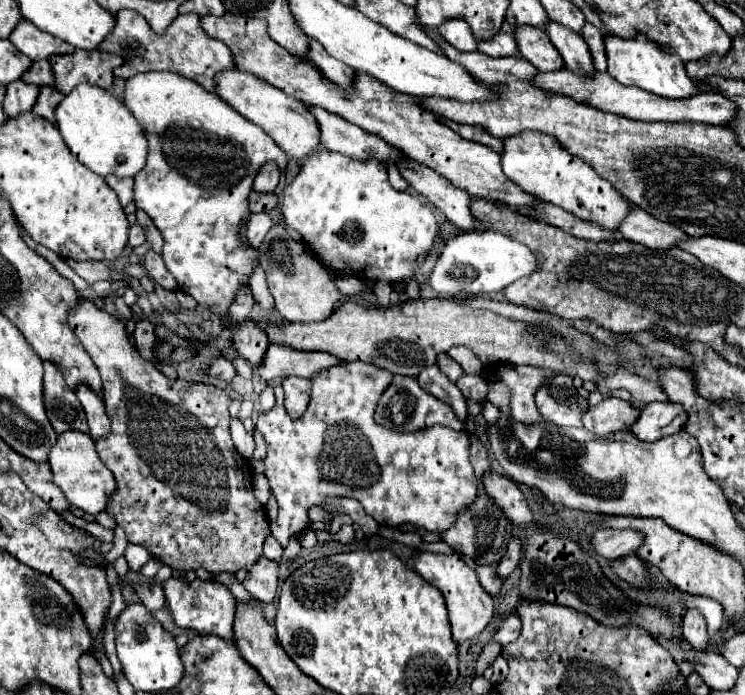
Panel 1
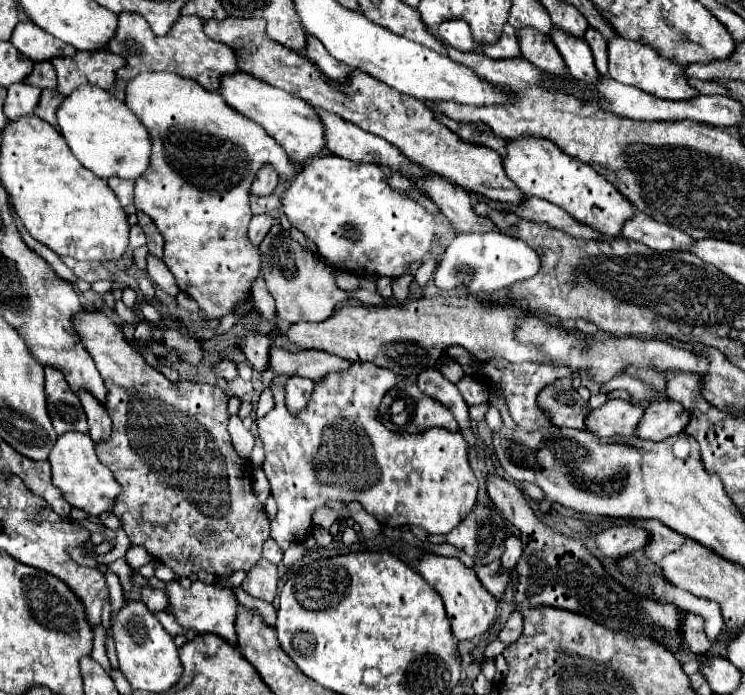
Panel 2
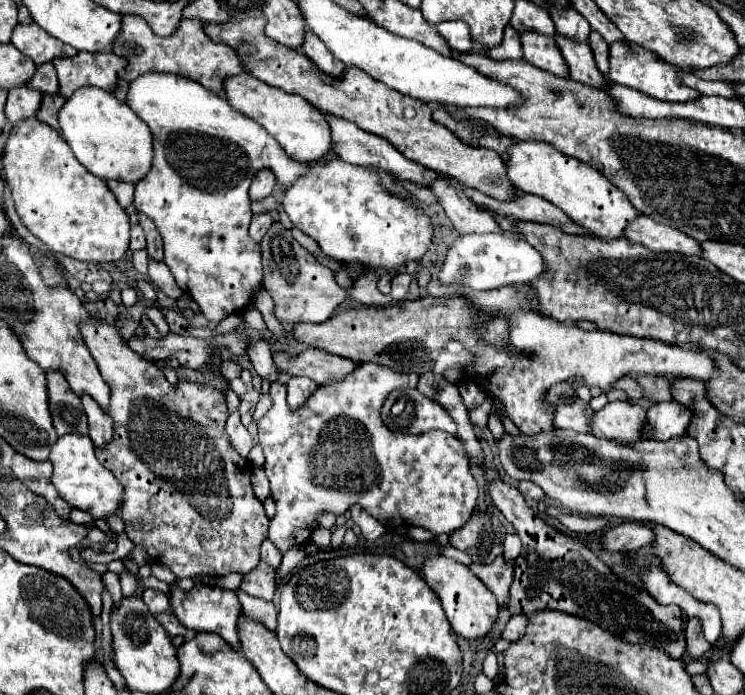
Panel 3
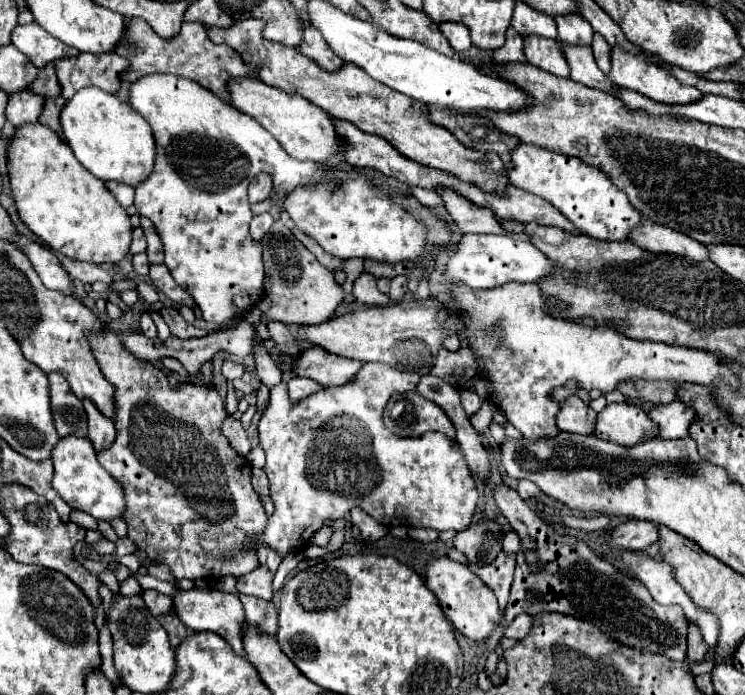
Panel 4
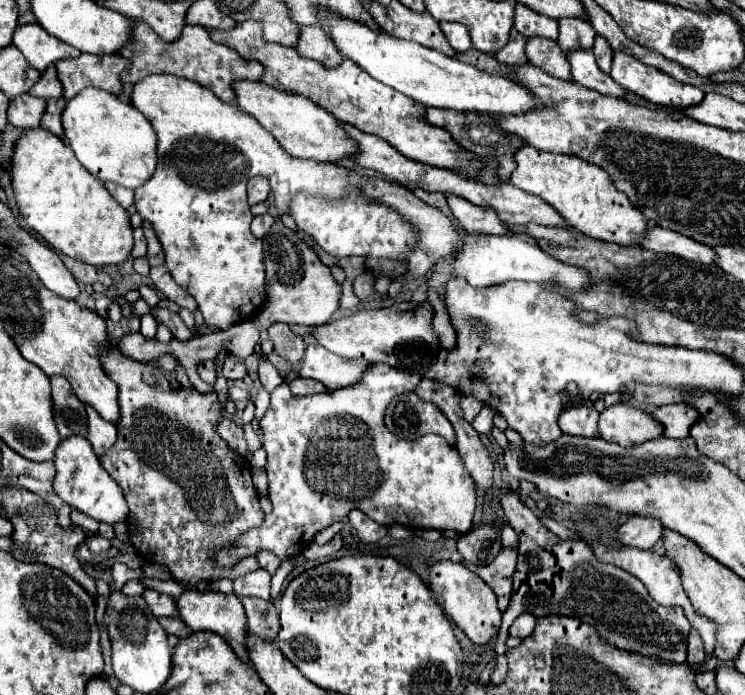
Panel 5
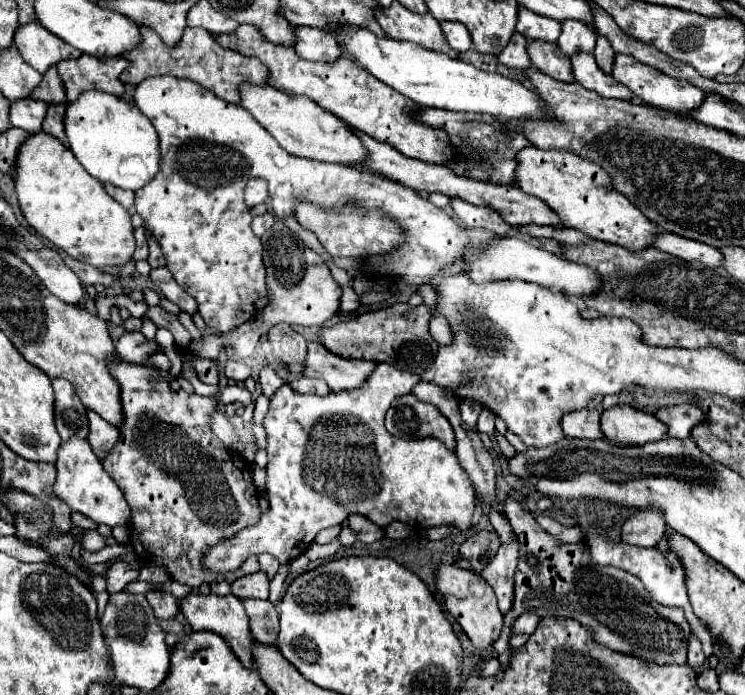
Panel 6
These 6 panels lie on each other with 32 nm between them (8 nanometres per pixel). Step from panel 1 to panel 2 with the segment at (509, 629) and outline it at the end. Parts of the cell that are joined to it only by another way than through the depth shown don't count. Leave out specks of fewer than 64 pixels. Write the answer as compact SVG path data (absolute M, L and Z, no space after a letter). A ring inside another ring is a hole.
M514 611L508 621L504 624L504 628L500 630L500 634L496 636L498 640L502 640L504 644L510 644L510 642L516 642L518 636L523 632L523 618L522 615Z

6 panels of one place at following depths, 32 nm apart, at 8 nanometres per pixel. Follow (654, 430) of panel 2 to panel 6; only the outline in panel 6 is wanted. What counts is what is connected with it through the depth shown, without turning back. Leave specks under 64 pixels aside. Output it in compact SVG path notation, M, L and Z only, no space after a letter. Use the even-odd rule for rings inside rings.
M678 404L678 406L666 406L660 408L654 414L660 422L668 426L668 436L672 438L688 438L690 430L702 422L702 410L694 404Z

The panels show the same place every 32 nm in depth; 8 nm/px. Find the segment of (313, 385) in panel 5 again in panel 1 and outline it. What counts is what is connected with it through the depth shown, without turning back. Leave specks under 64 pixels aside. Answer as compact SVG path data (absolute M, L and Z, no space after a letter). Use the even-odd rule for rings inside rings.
M288 376L282 380L282 388L286 394L286 412L292 420L298 420L306 408L310 398L310 380L300 380L298 376Z

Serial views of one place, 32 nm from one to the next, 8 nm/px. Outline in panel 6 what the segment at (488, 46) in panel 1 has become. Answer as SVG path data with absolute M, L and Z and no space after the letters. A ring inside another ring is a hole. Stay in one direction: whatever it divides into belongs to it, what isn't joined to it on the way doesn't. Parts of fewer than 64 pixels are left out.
M514 32L508 46L498 54L498 60L510 68L526 70L530 66L530 58L526 54L526 44L528 44L528 40L524 40L524 36L520 36L520 32Z

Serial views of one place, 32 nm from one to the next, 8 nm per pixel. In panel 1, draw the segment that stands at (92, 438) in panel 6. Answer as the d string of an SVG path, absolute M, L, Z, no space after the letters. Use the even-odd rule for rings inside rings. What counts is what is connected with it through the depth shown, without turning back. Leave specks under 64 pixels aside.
M80 384L80 388L76 388L76 396L84 406L86 420L88 420L88 426L90 426L90 436L94 440L98 440L98 438L108 434L110 420L108 420L106 410L104 410L102 396L96 396L96 392L92 392L92 388L86 388L86 386L88 384Z

